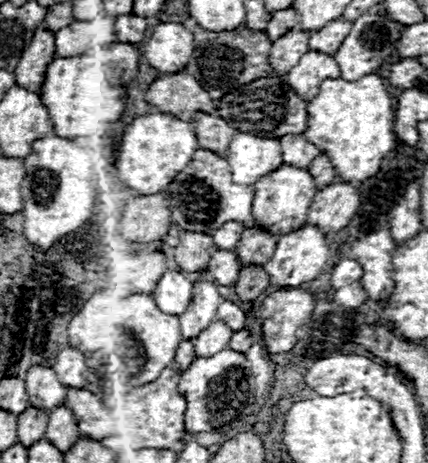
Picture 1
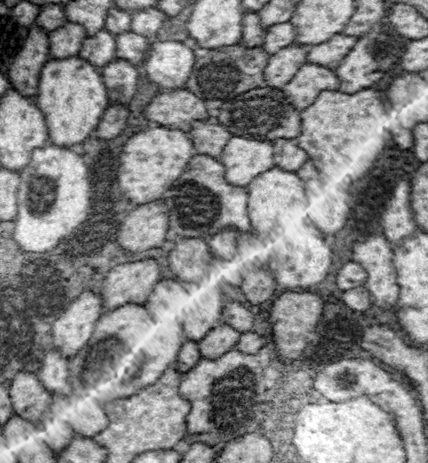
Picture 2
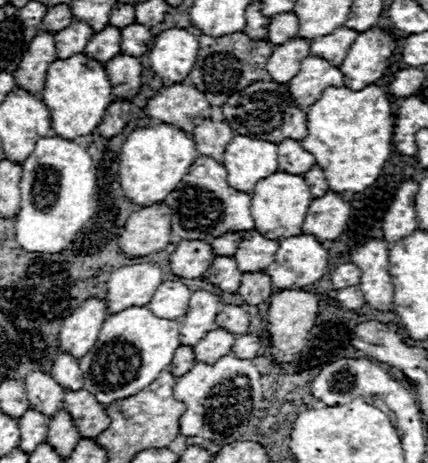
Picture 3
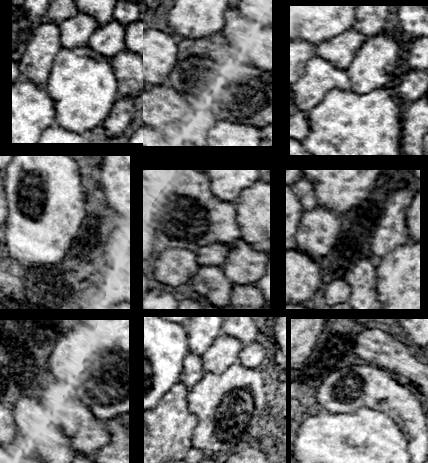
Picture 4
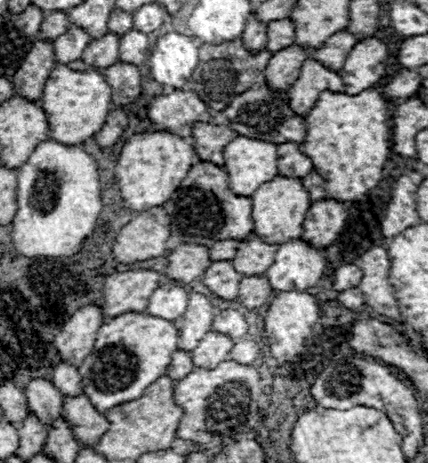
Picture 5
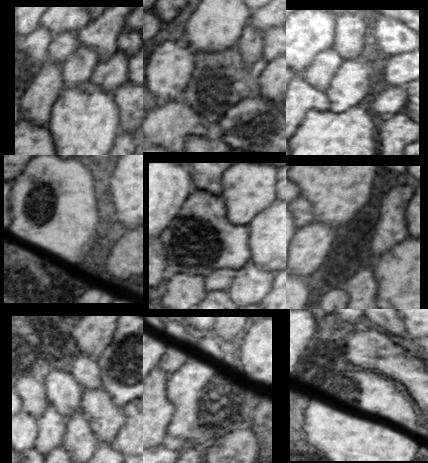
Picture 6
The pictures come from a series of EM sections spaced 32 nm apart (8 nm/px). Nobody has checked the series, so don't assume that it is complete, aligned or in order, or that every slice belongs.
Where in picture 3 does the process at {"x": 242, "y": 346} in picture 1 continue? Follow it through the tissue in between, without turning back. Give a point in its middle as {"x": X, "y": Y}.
{"x": 246, "y": 348}

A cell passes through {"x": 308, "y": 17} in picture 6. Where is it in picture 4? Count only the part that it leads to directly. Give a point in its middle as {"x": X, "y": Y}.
{"x": 329, "y": 10}

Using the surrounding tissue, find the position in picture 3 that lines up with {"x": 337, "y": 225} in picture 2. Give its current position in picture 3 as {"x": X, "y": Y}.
{"x": 337, "y": 229}

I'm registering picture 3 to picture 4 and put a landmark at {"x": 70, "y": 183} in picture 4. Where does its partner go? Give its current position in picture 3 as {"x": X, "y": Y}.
{"x": 86, "y": 178}

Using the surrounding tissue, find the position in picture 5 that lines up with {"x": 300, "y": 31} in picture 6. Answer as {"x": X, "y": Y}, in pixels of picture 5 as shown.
{"x": 313, "y": 15}

